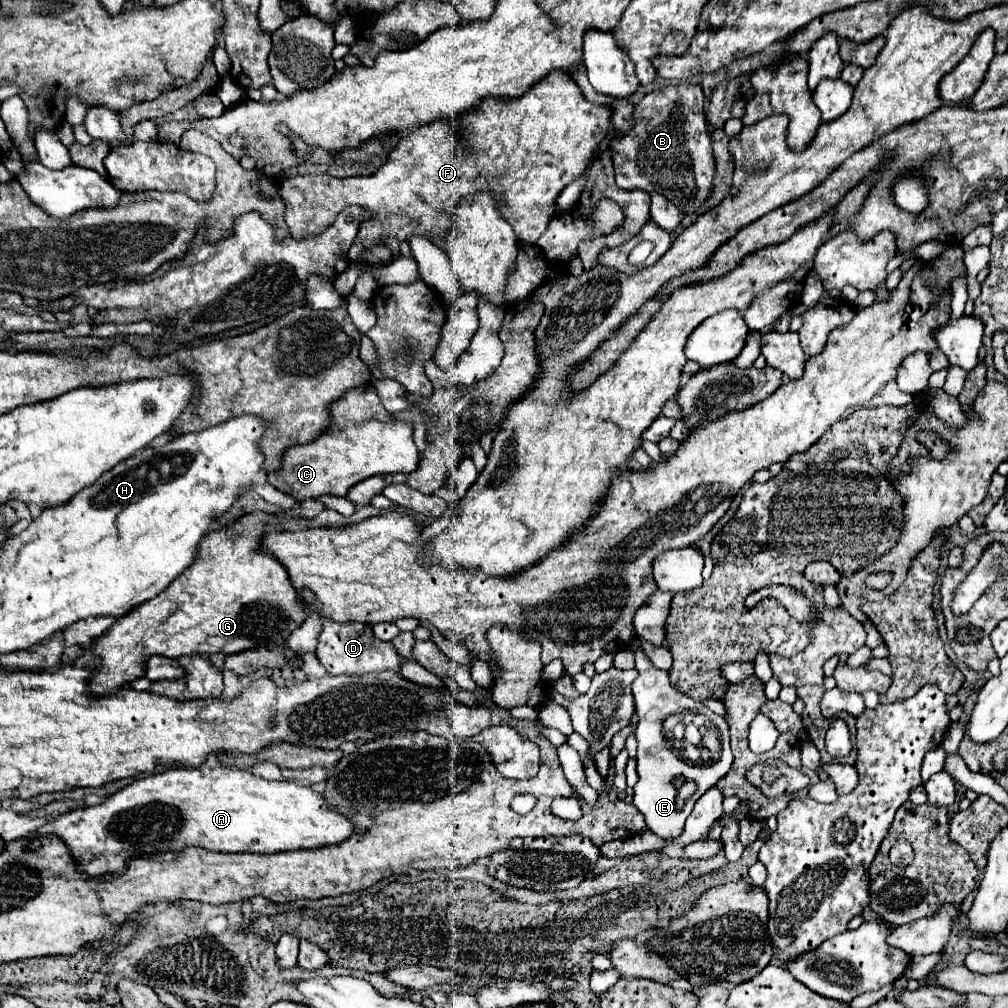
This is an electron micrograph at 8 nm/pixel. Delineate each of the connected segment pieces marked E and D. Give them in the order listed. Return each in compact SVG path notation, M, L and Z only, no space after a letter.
M634 641L630 645L630 651L634 651L636 657L636 669L638 677L632 683L632 693L636 701L636 713L640 717L636 727L636 739L638 739L638 783L634 785L634 805L640 809L640 813L646 819L646 825L656 833L658 837L678 837L684 829L684 823L694 807L694 803L716 785L718 779L726 775L726 771L732 765L732 753L728 745L728 725L722 717L718 717L718 729L722 731L722 751L720 759L706 765L706 767L690 767L690 763L682 763L670 747L666 745L666 739L662 735L662 723L670 715L686 712L697 712L714 717L714 713L701 702L684 697L680 691L676 691L668 681L668 671L662 671L650 663L650 659L640 651L640 641Z
M322 617L322 633L320 633L320 637L318 637L316 657L318 657L318 661L326 667L326 671L328 671L330 675L342 675L342 673L356 675L356 673L386 671L386 669L398 671L398 669L400 669L400 663L402 663L402 657L398 655L398 651L394 649L394 645L388 643L388 641L380 641L380 639L372 633L372 627L370 627L370 625L366 625L366 623L336 623L336 621L332 621L330 617Z

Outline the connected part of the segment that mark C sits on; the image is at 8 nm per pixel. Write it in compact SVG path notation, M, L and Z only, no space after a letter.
M374 385L350 389L332 407L334 423L314 443L286 451L286 471L268 473L270 483L294 499L320 495L346 495L348 489L372 475L412 473L418 469L418 447L412 437L412 423L394 419L382 405Z

